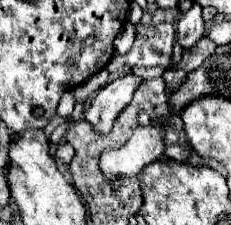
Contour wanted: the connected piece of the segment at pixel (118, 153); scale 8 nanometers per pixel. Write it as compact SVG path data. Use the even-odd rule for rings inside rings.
M154 124L140 126L134 130L126 146L118 150L104 152L100 158L100 168L108 178L130 178L140 174L140 170L164 154L162 130Z

